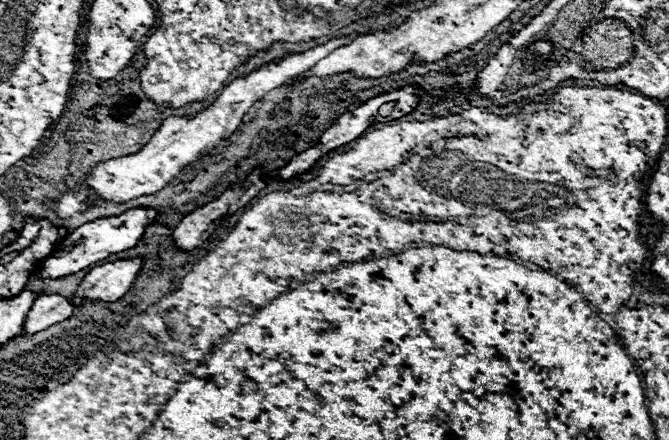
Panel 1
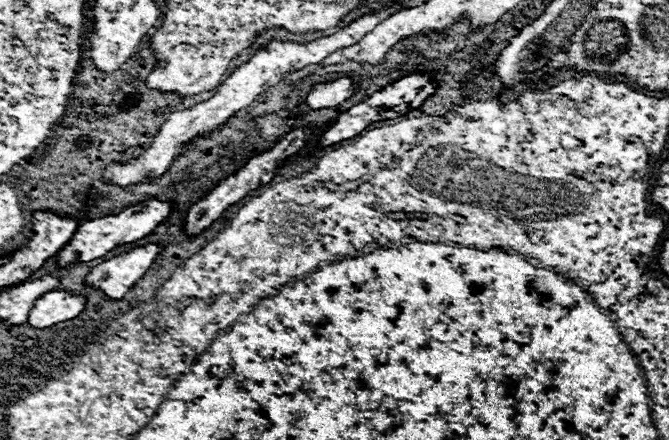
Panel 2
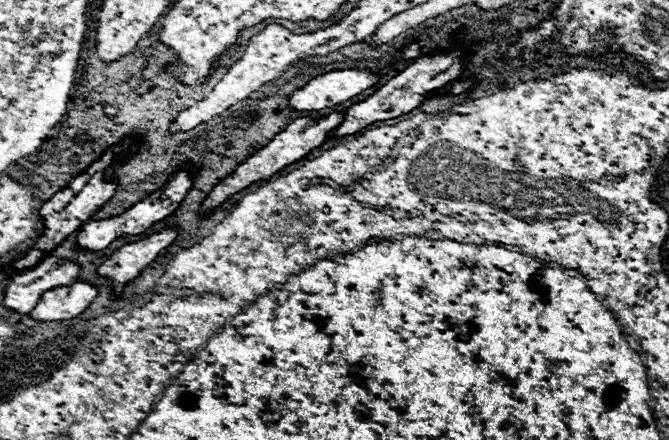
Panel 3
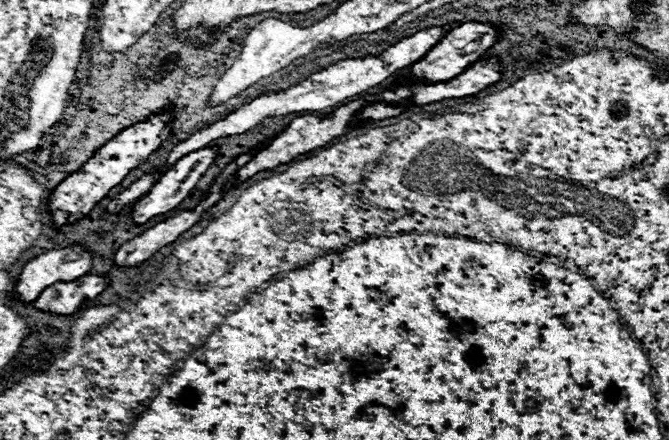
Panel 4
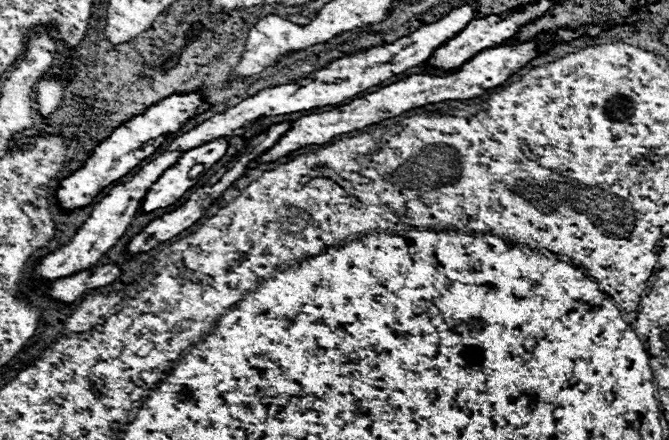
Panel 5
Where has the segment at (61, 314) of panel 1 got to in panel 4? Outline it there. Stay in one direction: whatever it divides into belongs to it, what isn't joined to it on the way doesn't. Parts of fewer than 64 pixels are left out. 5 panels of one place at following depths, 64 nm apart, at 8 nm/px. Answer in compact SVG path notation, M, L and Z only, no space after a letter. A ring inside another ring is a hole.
M84 274L72 282L56 282L48 286L36 300L38 310L52 314L74 314L82 304L96 298L104 288L108 288L110 276Z

